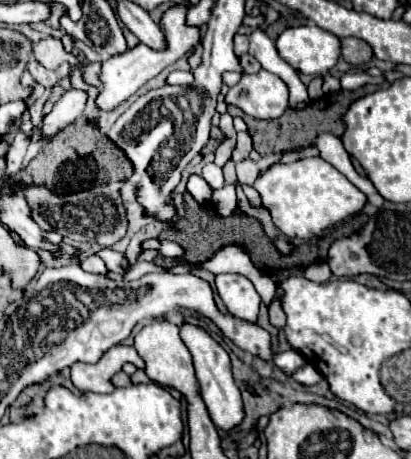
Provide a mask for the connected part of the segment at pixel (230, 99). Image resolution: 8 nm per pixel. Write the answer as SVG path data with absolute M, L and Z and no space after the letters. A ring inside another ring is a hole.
M259 70L255 74L243 74L227 92L225 102L239 106L253 118L279 118L289 106L287 96L287 84L279 76Z

